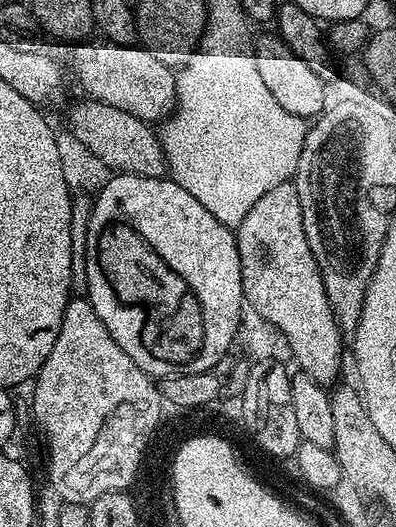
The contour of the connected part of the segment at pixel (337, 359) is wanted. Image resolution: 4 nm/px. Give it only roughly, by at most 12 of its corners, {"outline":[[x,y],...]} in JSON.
{"outline":[[267,191],[235,233],[244,301],[330,385],[345,336],[301,198]]}

